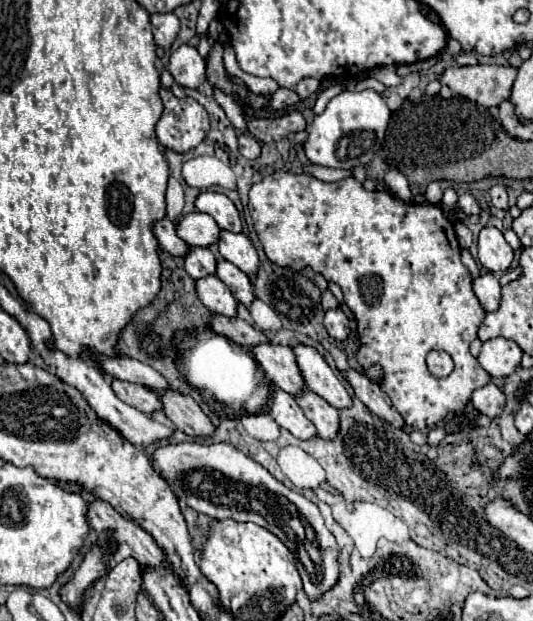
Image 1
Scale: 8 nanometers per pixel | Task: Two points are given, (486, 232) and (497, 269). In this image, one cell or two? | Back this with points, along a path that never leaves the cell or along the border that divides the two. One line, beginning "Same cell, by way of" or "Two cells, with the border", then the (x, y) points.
Same cell, by way of (484, 242)

